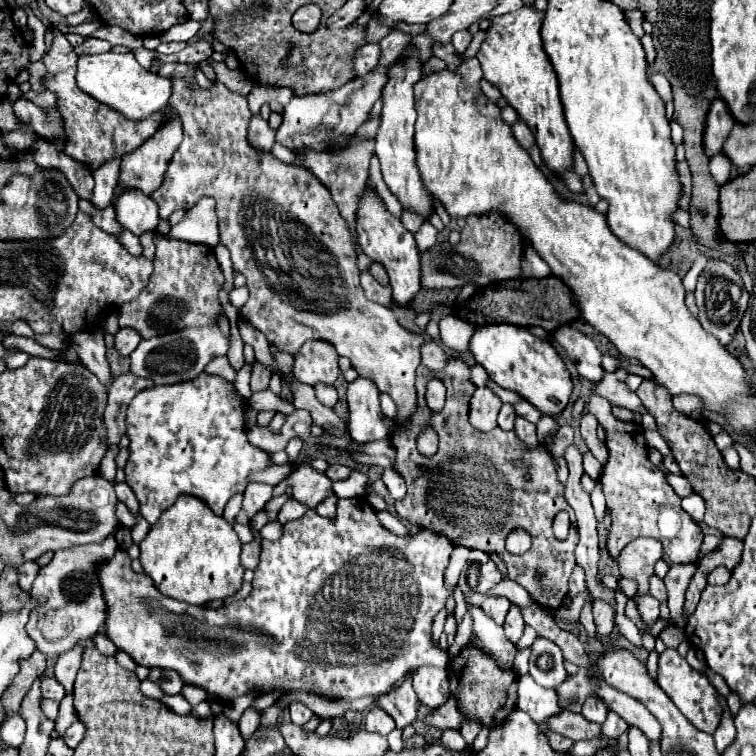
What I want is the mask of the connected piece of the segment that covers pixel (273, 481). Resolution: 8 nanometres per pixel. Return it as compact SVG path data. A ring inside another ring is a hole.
M282 464L282 466L270 466L266 470L258 470L258 472L252 472L248 476L248 482L262 482L262 484L270 484L270 486L276 486L280 484L280 480L284 476L290 474L290 464Z

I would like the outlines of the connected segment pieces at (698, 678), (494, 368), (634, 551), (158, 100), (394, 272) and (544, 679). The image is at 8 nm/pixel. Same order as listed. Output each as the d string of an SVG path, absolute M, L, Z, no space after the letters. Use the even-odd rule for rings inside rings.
M664 650L664 654L660 656L660 660L658 660L658 686L664 688L668 698L676 704L676 708L686 716L686 720L694 728L698 728L706 734L714 734L714 730L722 718L722 706L716 698L716 690L712 690L712 684L708 682L708 678L704 678L702 672L690 668L688 662L680 654L676 654L676 650Z
M496 324L478 328L472 336L470 350L476 362L484 366L490 380L520 394L534 408L538 408L540 414L558 416L566 408L572 394L572 378L564 360L548 340L538 338L520 326Z
M640 537L632 540L618 558L620 576L638 584L636 596L648 594L648 580L654 574L654 564L662 558L663 548L653 538Z
M104 52L104 54L80 54L78 56L78 72L76 72L76 86L86 94L94 96L98 102L122 112L126 118L140 120L160 106L168 104L172 82L170 78L160 78L158 74L142 68L132 52L118 54L118 52Z
M374 190L364 192L360 200L360 218L358 218L358 242L362 250L378 264L382 264L390 278L392 298L398 306L410 306L420 290L420 254L414 242L414 236L402 226L398 218L386 210L384 202Z
M536 638L534 644L530 646L532 654L530 654L530 670L528 674L546 688L554 688L560 682L564 682L564 678L568 676L564 670L564 656L562 650L548 638Z

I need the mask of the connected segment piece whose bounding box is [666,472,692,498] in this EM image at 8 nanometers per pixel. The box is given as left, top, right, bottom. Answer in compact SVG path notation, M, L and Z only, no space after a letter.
M668 472L666 474L666 482L674 488L674 492L680 496L680 498L684 498L686 494L690 494L692 490L688 490L688 480L684 478L684 476L680 476L680 474L672 474L672 472Z

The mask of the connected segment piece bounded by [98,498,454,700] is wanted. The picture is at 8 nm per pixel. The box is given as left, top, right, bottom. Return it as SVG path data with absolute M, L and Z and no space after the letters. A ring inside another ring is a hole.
M364 498L338 500L336 520L322 518L314 510L308 510L302 518L284 524L282 530L280 540L262 540L262 554L254 572L250 602L248 598L238 600L236 608L228 606L220 610L188 606L164 598L146 574L132 572L130 556L118 550L114 558L98 570L108 604L108 638L112 638L116 648L124 650L136 664L146 668L172 668L186 684L200 686L222 700L234 700L256 688L270 692L276 686L296 690L306 688L350 700L362 696L378 698L410 668L446 666L448 654L438 646L432 646L430 626L452 594L444 584L444 572L454 550L454 544L448 538L430 530L396 536L382 528L376 512ZM332 630L398 630L398 640L394 634L390 644L388 632L384 644L384 632L380 632L382 648L370 648L370 656L364 656L362 648L348 644L354 638L334 636Z

